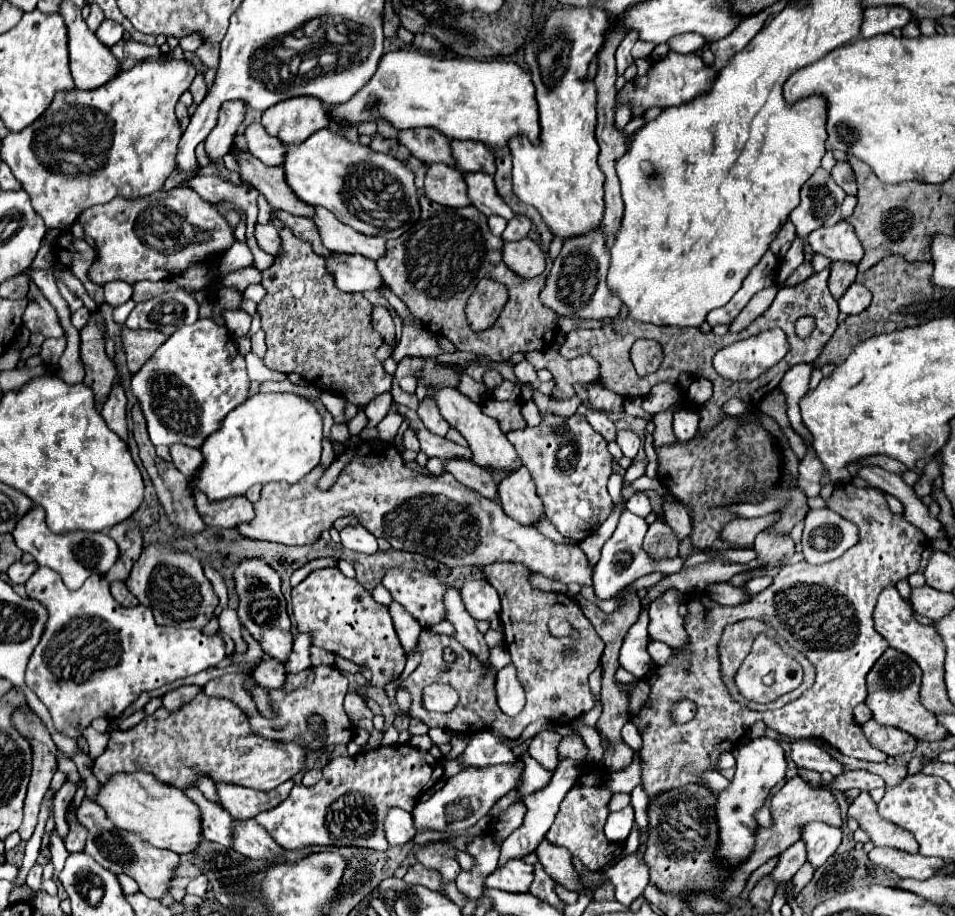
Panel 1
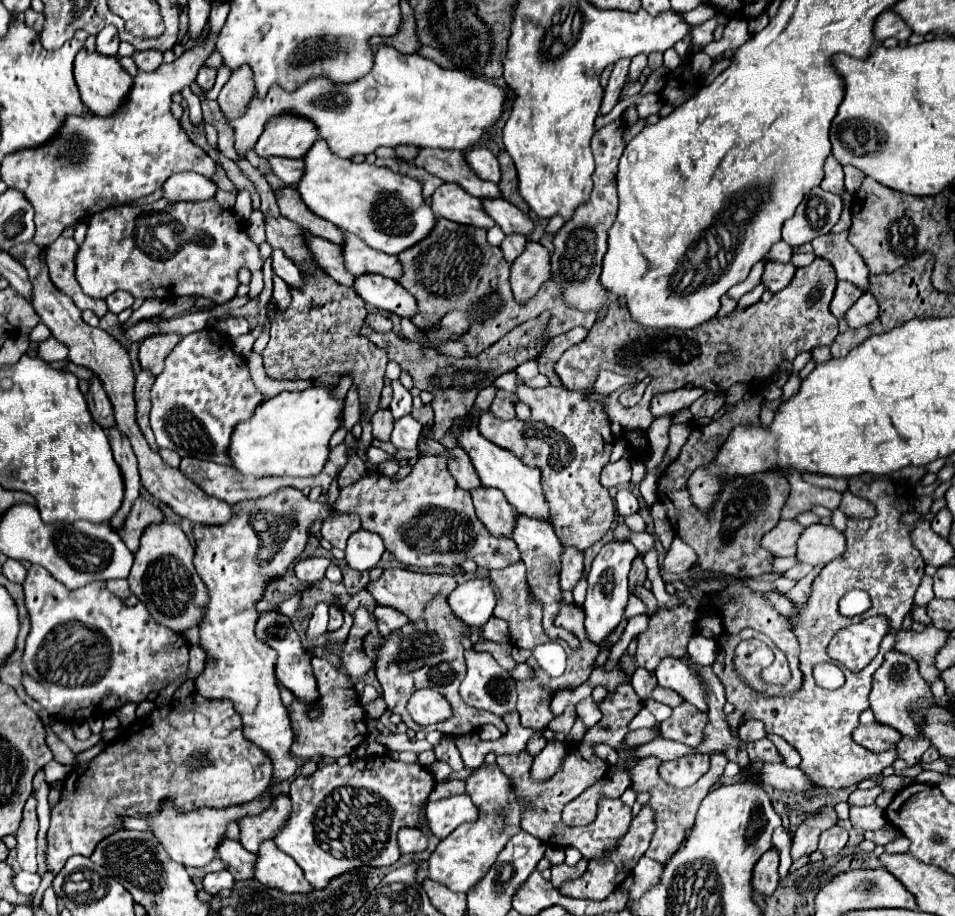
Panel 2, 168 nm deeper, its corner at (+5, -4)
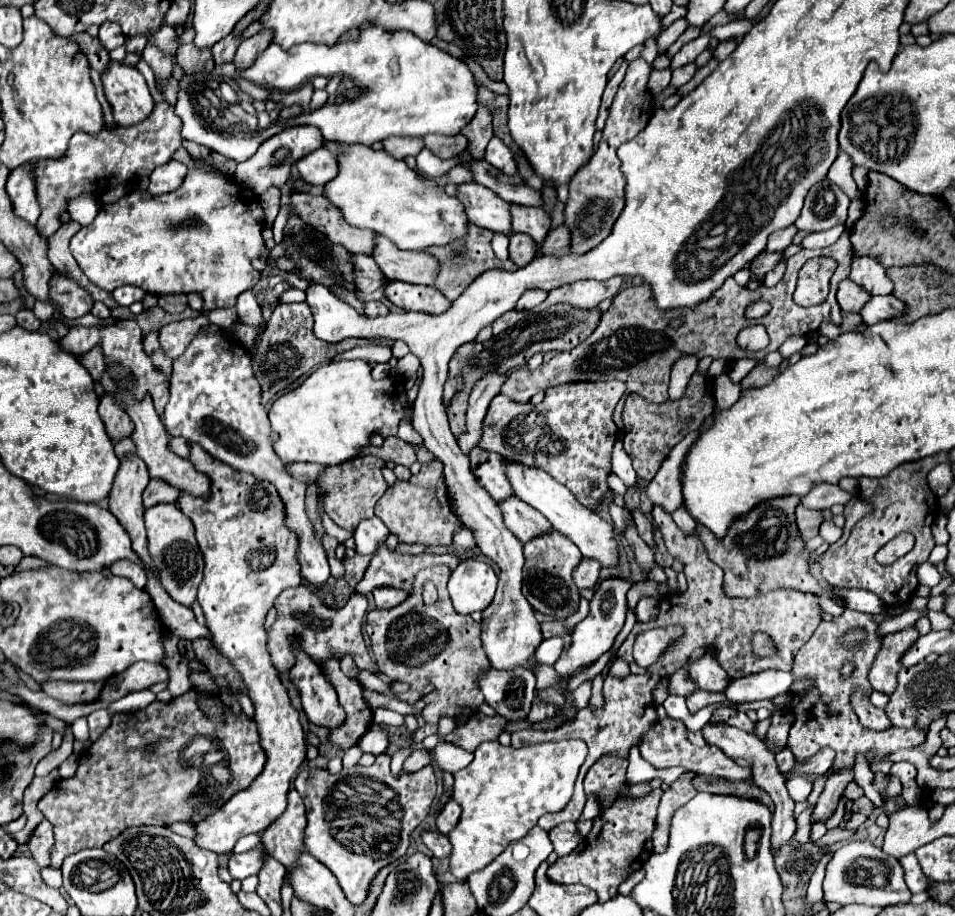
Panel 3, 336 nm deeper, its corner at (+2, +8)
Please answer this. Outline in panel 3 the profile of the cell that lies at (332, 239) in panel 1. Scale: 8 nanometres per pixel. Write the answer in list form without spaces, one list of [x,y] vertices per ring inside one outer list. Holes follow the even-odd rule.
[[[375,234],[375,248],[371,258],[391,280],[431,286],[437,276],[437,260],[433,256],[429,256],[427,252],[401,250],[391,240],[379,234]]]

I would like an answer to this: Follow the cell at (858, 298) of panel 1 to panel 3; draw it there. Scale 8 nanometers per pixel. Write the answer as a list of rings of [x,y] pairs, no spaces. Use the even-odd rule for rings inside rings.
[[[871,296],[865,304],[865,308],[861,308],[861,318],[865,324],[877,324],[883,322],[887,318],[899,316],[903,312],[903,302],[897,300],[895,296]]]

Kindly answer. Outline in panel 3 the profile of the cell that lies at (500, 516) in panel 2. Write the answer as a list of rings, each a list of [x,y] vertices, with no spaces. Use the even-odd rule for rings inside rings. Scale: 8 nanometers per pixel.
[[[509,496],[507,500],[499,500],[497,504],[503,514],[503,524],[507,524],[507,528],[515,532],[521,542],[527,542],[533,536],[551,530],[551,524],[543,520],[543,516],[535,508],[531,508],[517,496]]]

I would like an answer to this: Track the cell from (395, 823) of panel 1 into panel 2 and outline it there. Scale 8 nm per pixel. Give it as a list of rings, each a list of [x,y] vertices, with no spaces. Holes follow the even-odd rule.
[[[410,828],[410,830],[400,832],[398,844],[400,844],[402,854],[416,854],[416,852],[424,852],[428,848],[428,838],[422,834],[422,830]]]

